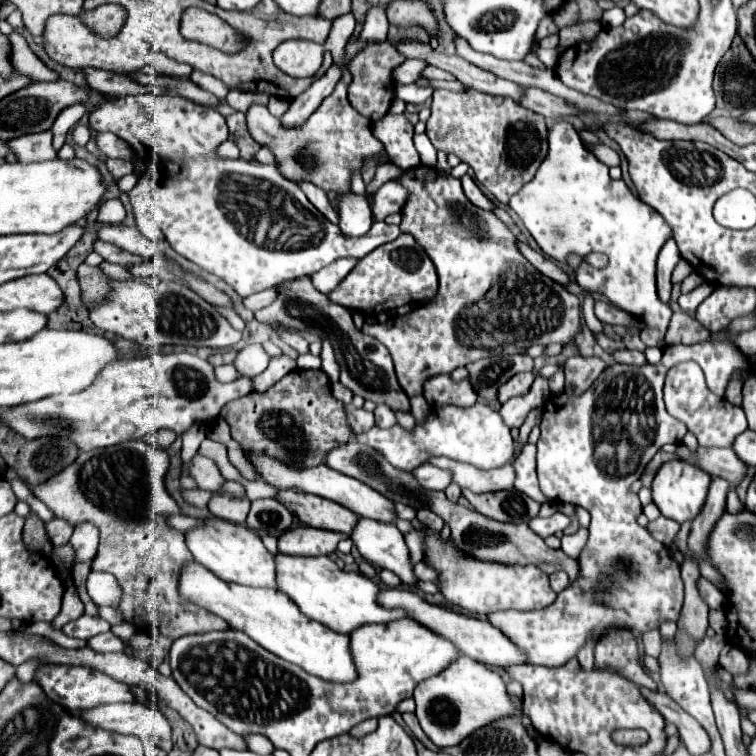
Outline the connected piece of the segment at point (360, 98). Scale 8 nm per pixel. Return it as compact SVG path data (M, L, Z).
M375 42L375 46L365 46L359 54L355 54L349 62L349 72L353 76L349 84L349 102L361 116L375 122L387 114L395 96L395 82L391 74L403 60L405 58L389 42Z

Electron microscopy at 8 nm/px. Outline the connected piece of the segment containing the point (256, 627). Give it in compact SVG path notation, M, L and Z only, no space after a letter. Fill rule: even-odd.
M189 562L183 570L179 570L179 594L189 602L195 602L197 606L223 618L231 628L245 632L265 650L301 666L309 674L331 682L351 682L357 678L349 652L349 636L329 630L325 624L307 618L301 614L297 604L279 590L235 586L231 582L223 582L205 566Z

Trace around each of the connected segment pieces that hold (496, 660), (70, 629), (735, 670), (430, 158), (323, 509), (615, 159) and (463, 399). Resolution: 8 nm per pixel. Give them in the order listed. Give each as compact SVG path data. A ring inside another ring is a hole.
M383 588L379 592L379 604L381 606L387 606L389 610L391 608L401 608L401 610L407 610L407 618L427 626L427 630L431 630L433 634L439 634L441 638L447 638L449 642L455 642L455 648L477 660L477 662L483 662L487 666L511 666L511 664L525 664L525 654L523 650L519 650L511 640L507 640L507 636L497 630L495 626L491 626L487 620L481 620L481 618L473 618L473 616L467 616L467 614L461 614L461 612L453 612L449 608L443 608L443 606L435 606L435 604L429 604L425 600L421 600L421 596L413 590L403 590L403 588Z
M83 614L81 618L65 624L65 626L63 626L63 632L65 632L67 636L71 636L71 638L89 640L91 636L103 634L103 632L107 632L109 628L111 628L109 622L105 622L105 620L97 618L97 616L93 618L93 616L85 616L85 614Z
M727 644L727 646L721 650L719 664L725 666L733 676L735 676L735 674L741 674L741 672L747 672L747 668L749 668L747 654L739 652L739 648L735 648L735 646L731 646L731 644Z
M415 134L415 136L413 136L413 142L415 142L417 152L419 152L419 156L421 156L421 164L435 166L435 164L437 164L437 150L433 148L431 140L427 138L427 134Z
M283 490L283 492L277 492L275 498L283 506L287 506L287 510L291 510L291 514L295 514L305 526L351 534L357 522L357 516L349 508L321 496Z
M595 144L593 146L593 154L605 164L605 166L619 166L619 154L615 152L615 150L611 150L611 148L607 148L607 146L603 146L603 144Z
M439 374L429 378L423 386L423 395L431 406L459 406L467 408L477 402L477 394L469 380L463 382L451 382L447 374Z

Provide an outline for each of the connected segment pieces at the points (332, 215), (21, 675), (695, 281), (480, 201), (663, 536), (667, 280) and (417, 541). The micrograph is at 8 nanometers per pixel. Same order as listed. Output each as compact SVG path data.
M297 182L297 184L299 184L299 188L305 192L305 196L309 198L309 202L311 202L329 222L333 222L333 224L339 222L337 210L335 210L333 204L329 202L325 190L319 190L319 188L317 188L315 184L311 184L311 182Z
M29 660L29 662L23 662L21 666L17 666L17 678L19 682L31 682L33 676L35 676L35 670L37 670L37 660Z
M693 272L693 274L689 274L689 276L683 280L683 284L681 284L681 292L683 292L683 294L687 294L687 292L691 292L693 288L697 288L697 286L699 286L699 284L703 284L703 282L705 282L705 280L703 280L703 276Z
M465 174L465 176L461 178L461 182L463 182L463 190L465 190L467 198L469 198L475 206L479 206L479 208L483 208L483 210L495 210L495 208L497 208L497 206L479 190L479 186L475 184L475 180L473 180L469 174Z
M659 516L657 520L647 524L647 530L657 542L663 542L663 546L669 548L673 544L673 540L675 540L675 534L679 532L679 524L675 520Z
M669 240L657 258L657 294L663 304L669 304L671 300L671 272L679 260L679 248L675 240Z
M411 530L405 536L405 544L409 548L409 558L413 564L417 564L419 560L423 560L423 536L419 530Z

